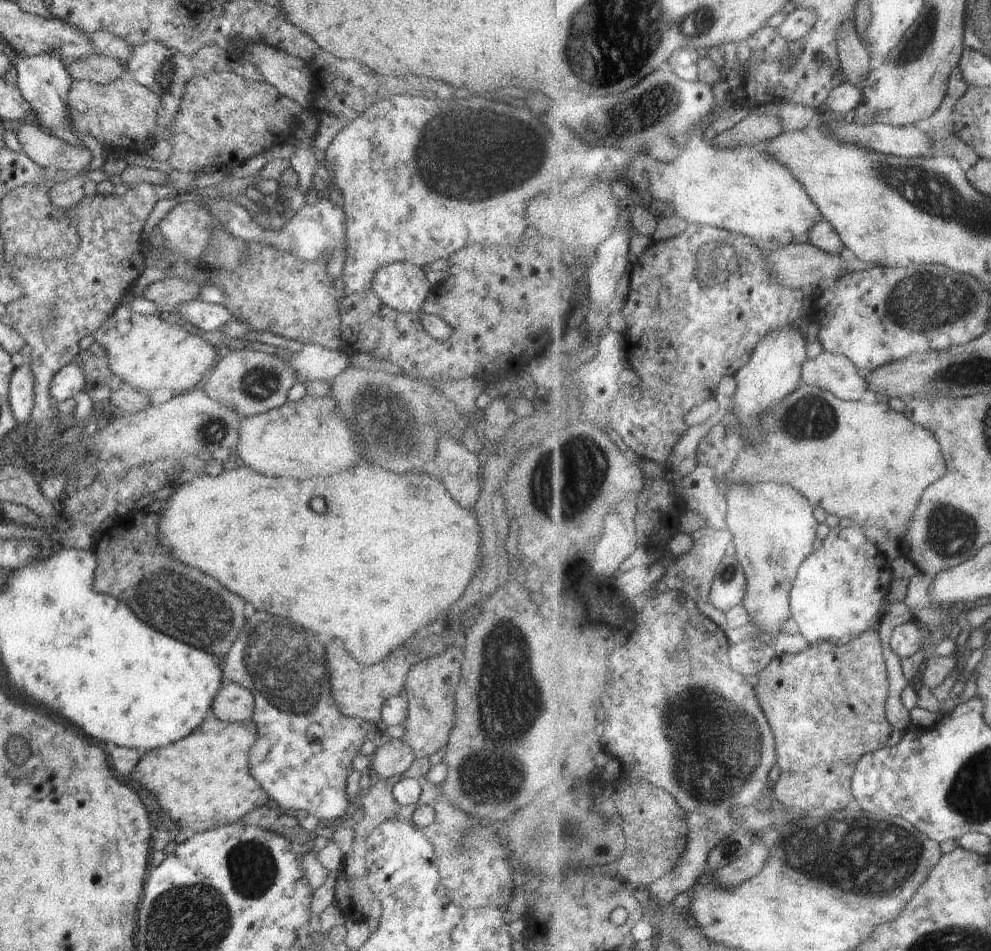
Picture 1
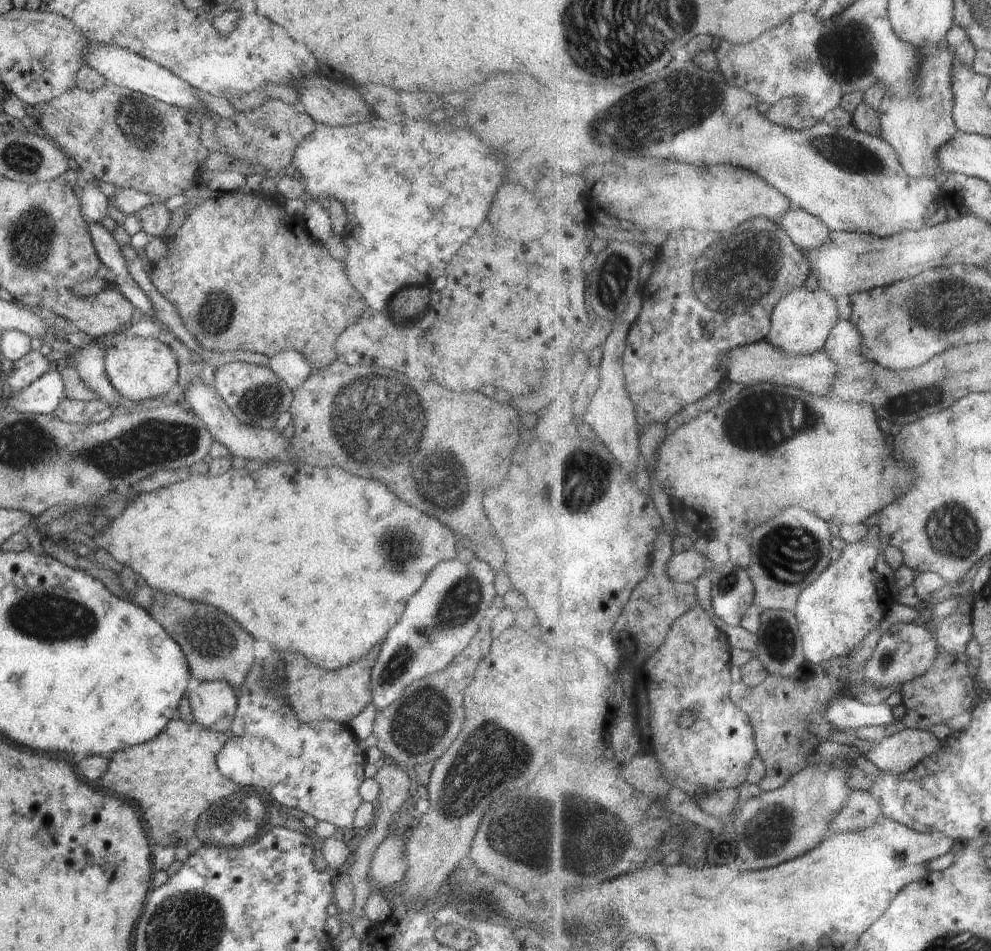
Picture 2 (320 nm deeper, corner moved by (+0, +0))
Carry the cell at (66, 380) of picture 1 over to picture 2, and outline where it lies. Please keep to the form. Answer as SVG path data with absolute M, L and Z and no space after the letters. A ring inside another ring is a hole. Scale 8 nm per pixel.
M54 366L30 386L20 389L19 392L12 390L9 409L33 415L52 414L65 398L65 386L59 370L60 366Z

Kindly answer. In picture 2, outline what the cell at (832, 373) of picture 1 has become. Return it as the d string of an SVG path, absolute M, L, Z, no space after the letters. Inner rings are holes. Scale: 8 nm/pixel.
M768 340L734 349L729 354L729 369L733 383L744 384L746 387L762 383L774 383L796 387L810 394L828 397L833 392L834 382L840 366L826 350L811 355L793 355L780 353Z

